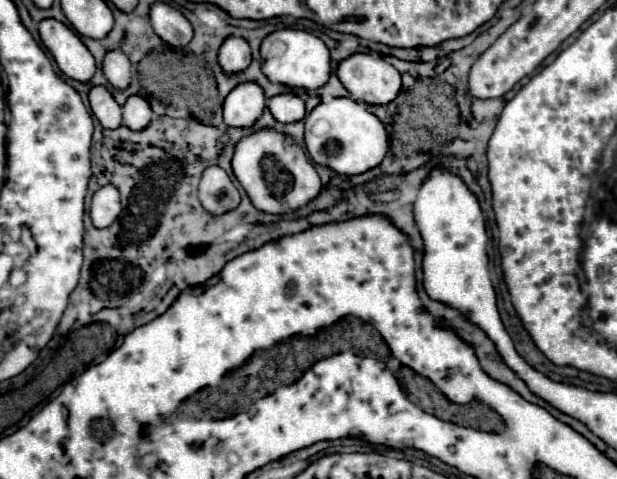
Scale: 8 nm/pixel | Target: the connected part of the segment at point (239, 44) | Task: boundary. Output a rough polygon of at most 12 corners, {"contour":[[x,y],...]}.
{"contour":[[227,38],[219,66],[231,76],[247,70],[251,48],[243,38]]}

